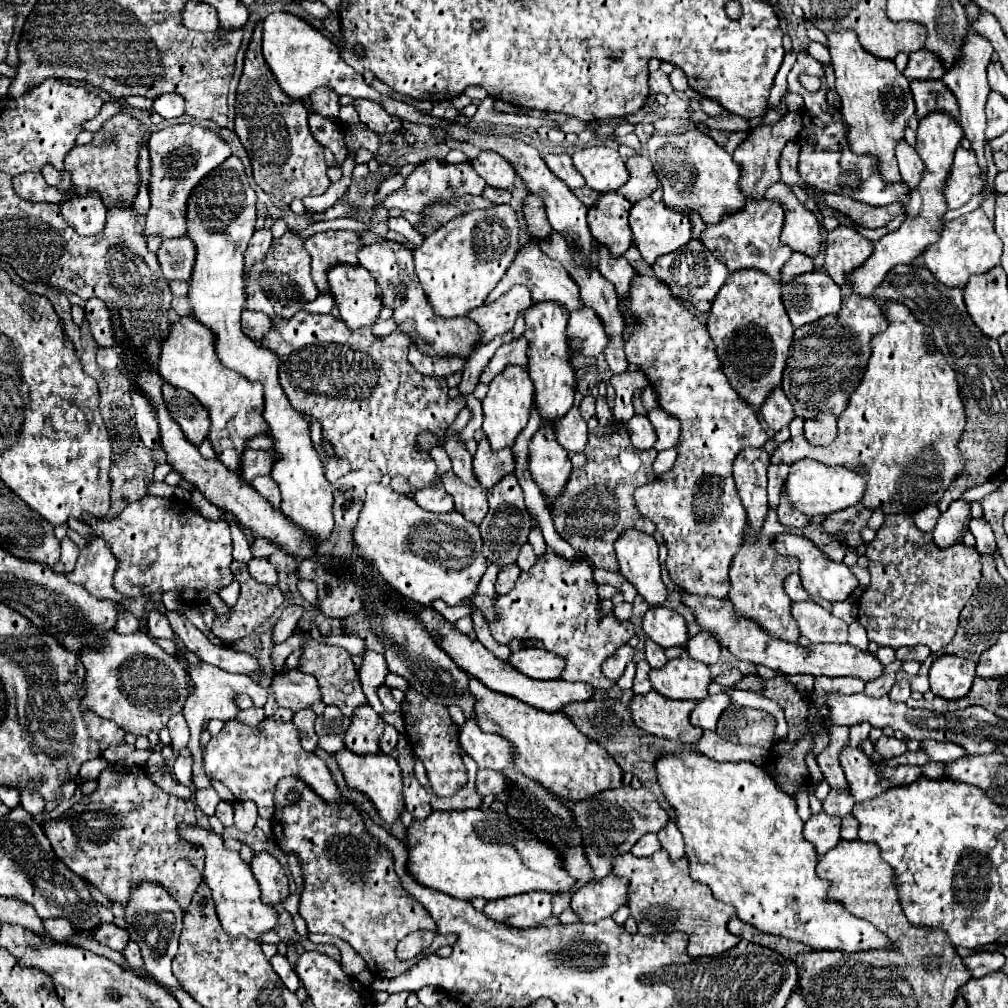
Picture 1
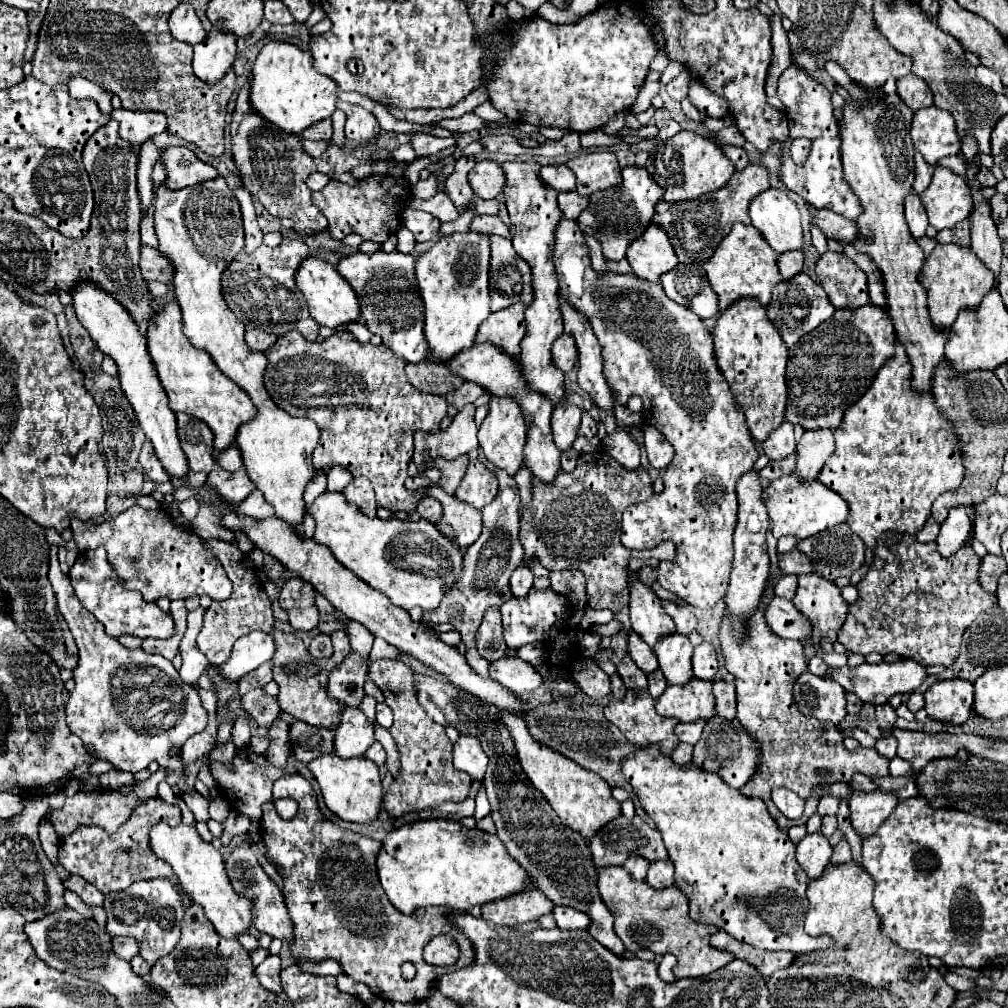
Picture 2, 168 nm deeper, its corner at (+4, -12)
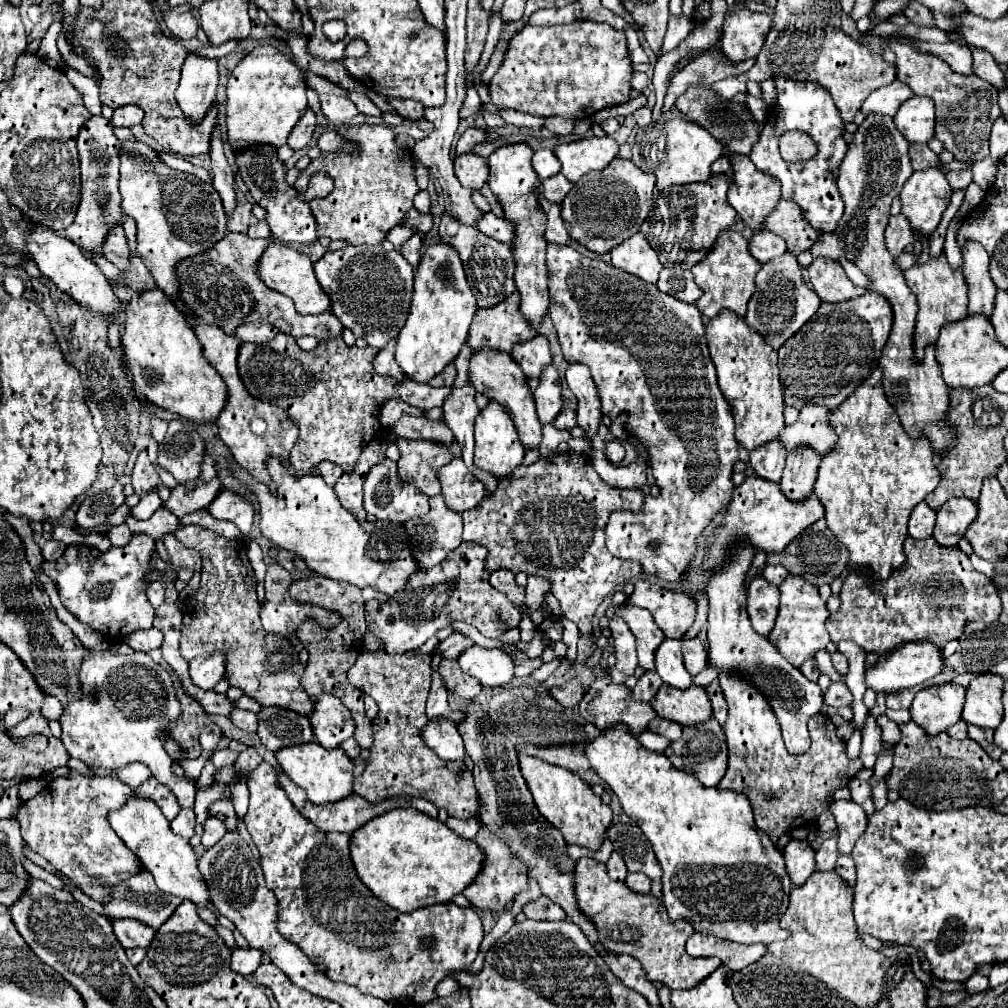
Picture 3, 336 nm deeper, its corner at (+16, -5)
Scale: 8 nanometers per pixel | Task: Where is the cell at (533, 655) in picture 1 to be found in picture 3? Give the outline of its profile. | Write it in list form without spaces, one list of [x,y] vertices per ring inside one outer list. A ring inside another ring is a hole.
[[[472,645],[466,647],[456,661],[464,673],[476,677],[484,687],[504,685],[514,677],[514,661],[502,649]]]

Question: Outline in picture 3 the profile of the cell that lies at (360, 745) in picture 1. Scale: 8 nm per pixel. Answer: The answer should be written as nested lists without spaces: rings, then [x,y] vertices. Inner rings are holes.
[[[320,695],[314,701],[314,711],[308,719],[316,743],[326,749],[336,749],[342,741],[352,737],[354,719],[342,701],[332,695]]]

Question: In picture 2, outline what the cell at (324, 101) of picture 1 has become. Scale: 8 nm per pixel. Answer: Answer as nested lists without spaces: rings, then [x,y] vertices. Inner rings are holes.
[[[320,120],[316,122],[316,126],[308,126],[308,130],[304,130],[302,138],[308,140],[330,140],[332,138],[332,120]]]

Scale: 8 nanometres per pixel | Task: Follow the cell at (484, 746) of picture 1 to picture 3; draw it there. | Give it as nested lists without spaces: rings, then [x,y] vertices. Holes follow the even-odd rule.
[[[446,717],[430,719],[430,723],[424,725],[422,739],[436,755],[440,755],[440,759],[464,761],[466,749],[464,749],[462,735],[458,733],[458,727],[454,721]]]

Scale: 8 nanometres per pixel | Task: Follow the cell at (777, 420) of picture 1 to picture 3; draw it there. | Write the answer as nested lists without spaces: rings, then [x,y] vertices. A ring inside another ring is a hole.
[[[770,441],[768,445],[758,447],[758,451],[750,453],[750,465],[756,475],[768,479],[772,483],[780,483],[782,469],[786,461],[786,451],[780,441]]]

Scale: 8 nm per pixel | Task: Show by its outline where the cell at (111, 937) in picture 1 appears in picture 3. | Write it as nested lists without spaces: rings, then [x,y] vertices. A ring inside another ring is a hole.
[[[116,919],[112,923],[112,927],[114,927],[114,933],[124,949],[148,947],[156,933],[156,931],[152,931],[152,927],[136,921],[136,919]]]

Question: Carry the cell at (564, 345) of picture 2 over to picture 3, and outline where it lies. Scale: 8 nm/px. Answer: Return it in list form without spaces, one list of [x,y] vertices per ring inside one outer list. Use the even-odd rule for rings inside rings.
[[[536,335],[534,339],[512,347],[510,357],[522,367],[526,379],[538,377],[542,373],[542,369],[552,363],[548,339],[542,335]]]

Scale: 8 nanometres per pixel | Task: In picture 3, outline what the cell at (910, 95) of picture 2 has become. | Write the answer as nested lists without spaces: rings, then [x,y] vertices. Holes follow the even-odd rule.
[[[898,79],[886,87],[880,87],[872,91],[866,101],[862,103],[860,111],[862,115],[894,115],[898,107],[910,99],[914,93],[906,87],[906,83],[900,83]]]

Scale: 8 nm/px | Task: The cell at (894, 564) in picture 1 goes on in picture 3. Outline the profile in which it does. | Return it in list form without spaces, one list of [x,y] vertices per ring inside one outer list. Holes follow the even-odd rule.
[[[908,537],[904,543],[904,553],[908,557],[906,563],[898,571],[894,571],[888,581],[878,581],[874,585],[868,583],[860,573],[858,575],[852,573],[846,577],[840,593],[840,601],[842,601],[840,611],[830,615],[826,621],[826,629],[834,643],[842,639],[850,639],[858,643],[866,653],[878,653],[878,655],[888,653],[896,645],[908,641],[932,641],[938,647],[944,647],[948,641],[958,639],[964,633],[966,623],[970,621],[984,621],[984,623],[998,621],[1002,603],[992,581],[970,565],[970,557],[962,553],[958,545],[942,547],[940,543],[936,543],[934,537],[922,541]]]

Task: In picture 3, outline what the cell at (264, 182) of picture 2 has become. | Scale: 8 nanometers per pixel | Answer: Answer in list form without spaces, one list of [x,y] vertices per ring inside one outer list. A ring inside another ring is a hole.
[[[262,145],[262,147],[252,147],[248,151],[242,151],[240,155],[236,155],[236,165],[254,201],[268,211],[266,223],[270,225],[270,231],[276,239],[286,241],[286,243],[300,243],[300,245],[310,245],[318,239],[314,215],[308,207],[308,197],[300,195],[294,187],[290,187],[284,181],[286,169],[284,169],[284,163],[276,157],[274,147]]]

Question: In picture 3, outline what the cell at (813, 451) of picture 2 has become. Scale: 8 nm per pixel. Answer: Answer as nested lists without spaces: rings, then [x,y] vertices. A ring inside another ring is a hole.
[[[800,447],[798,451],[788,453],[786,467],[780,481],[780,491],[790,501],[802,501],[814,491],[816,475],[820,467],[820,455],[810,451],[810,447]]]

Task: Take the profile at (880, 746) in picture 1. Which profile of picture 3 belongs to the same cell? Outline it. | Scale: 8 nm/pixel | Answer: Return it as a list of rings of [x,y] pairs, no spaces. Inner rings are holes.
[[[720,671],[718,679],[728,701],[728,719],[722,727],[728,743],[728,771],[718,783],[718,789],[744,793],[750,799],[756,827],[774,843],[782,833],[814,825],[818,815],[832,805],[834,791],[848,785],[862,769],[862,761],[848,759],[846,745],[836,735],[836,726],[822,713],[814,715],[808,723],[812,739],[810,751],[802,755],[788,753],[778,719],[766,697],[738,673]]]

